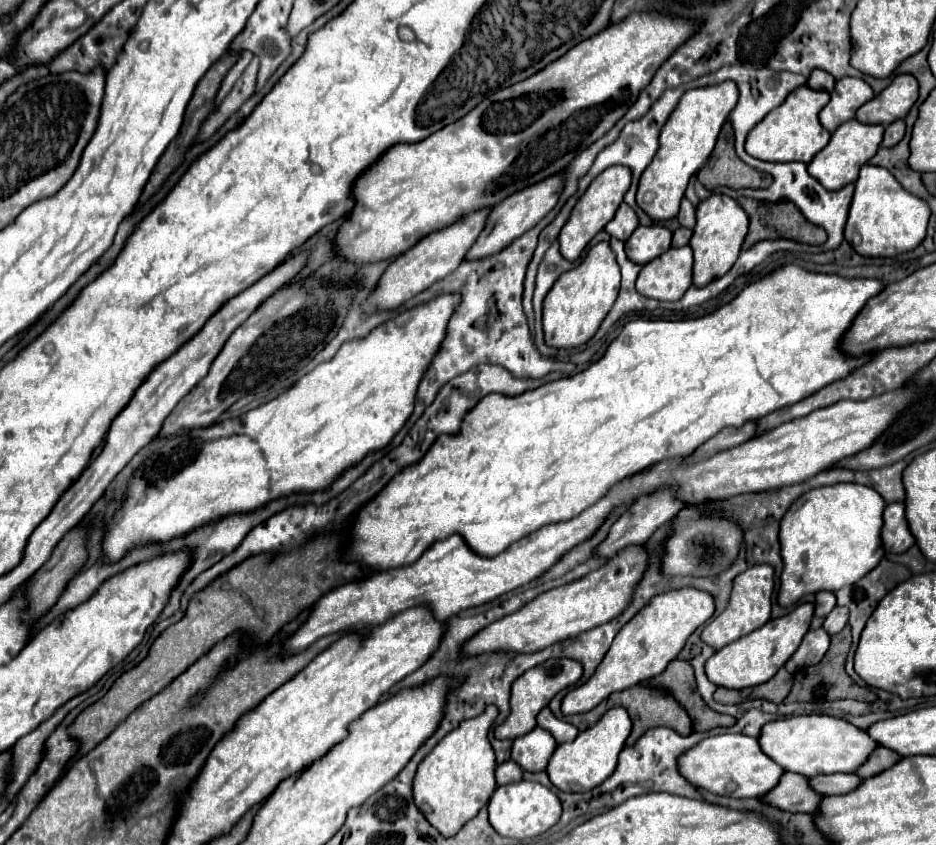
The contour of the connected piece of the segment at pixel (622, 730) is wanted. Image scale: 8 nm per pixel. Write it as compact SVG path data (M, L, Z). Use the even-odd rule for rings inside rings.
M620 707L608 709L598 723L578 733L574 741L556 745L552 753L554 757L550 757L550 763L546 767L548 779L556 789L568 791L568 793L582 793L598 787L602 781L606 781L606 777L610 777L610 773L614 773L618 763L618 753L622 751L624 741L630 735L630 729L632 729L632 721L626 709L620 709Z

